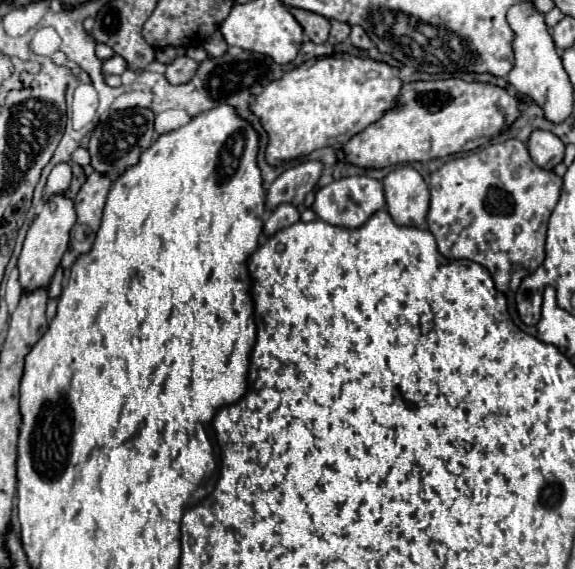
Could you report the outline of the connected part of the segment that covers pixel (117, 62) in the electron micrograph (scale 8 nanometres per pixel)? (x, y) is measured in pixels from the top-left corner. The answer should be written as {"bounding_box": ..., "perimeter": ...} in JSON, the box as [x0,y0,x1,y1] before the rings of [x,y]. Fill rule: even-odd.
{"bounding_box":[103,55,127,75],"perimeter":[[[115,55],[115,57],[111,57],[111,59],[107,59],[107,61],[103,63],[103,71],[105,71],[105,73],[121,75],[125,69],[127,69],[127,61],[125,61],[123,57],[119,57],[119,55]]]}

